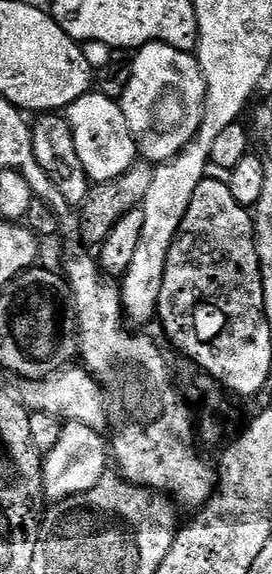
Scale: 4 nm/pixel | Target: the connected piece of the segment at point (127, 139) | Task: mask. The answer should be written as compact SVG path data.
M92 92L78 98L73 105L67 107L65 114L75 132L77 154L81 156L83 171L92 183L111 182L135 165L135 137L131 135L131 129L123 115L123 107L116 99L106 98L102 92Z

